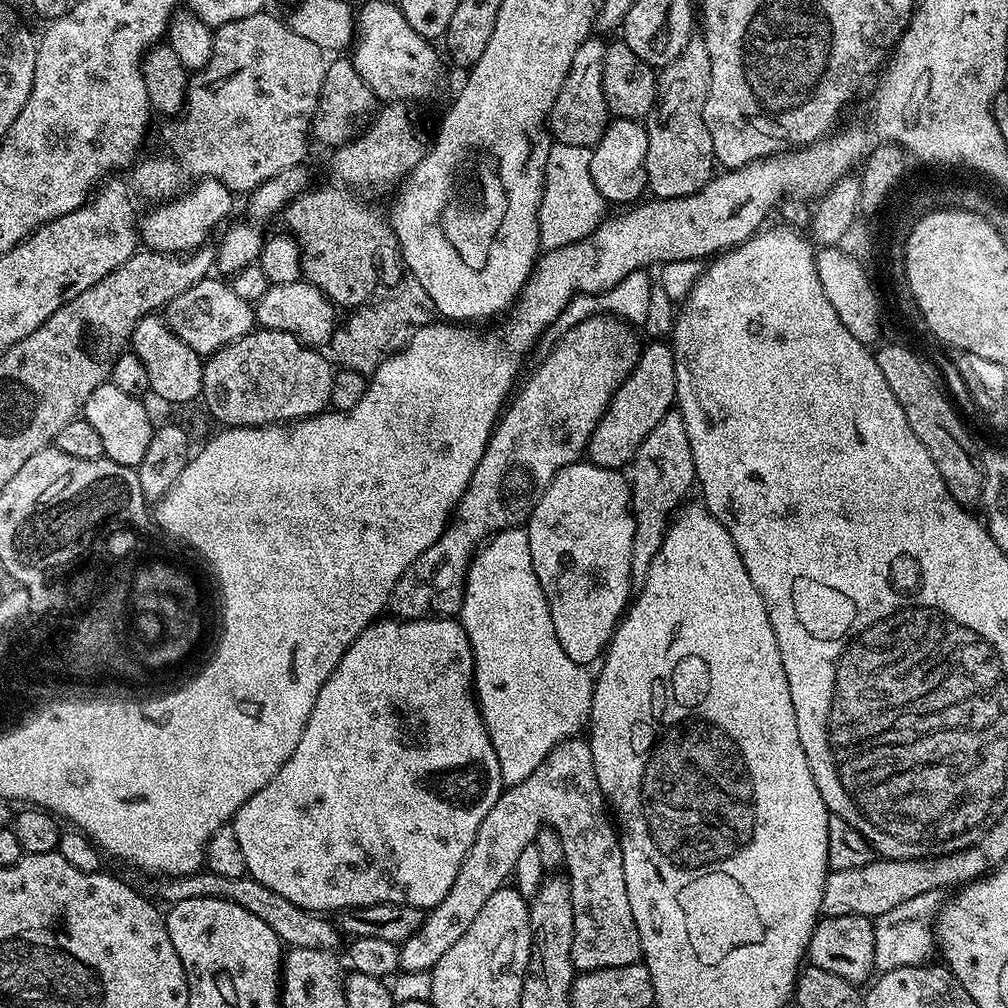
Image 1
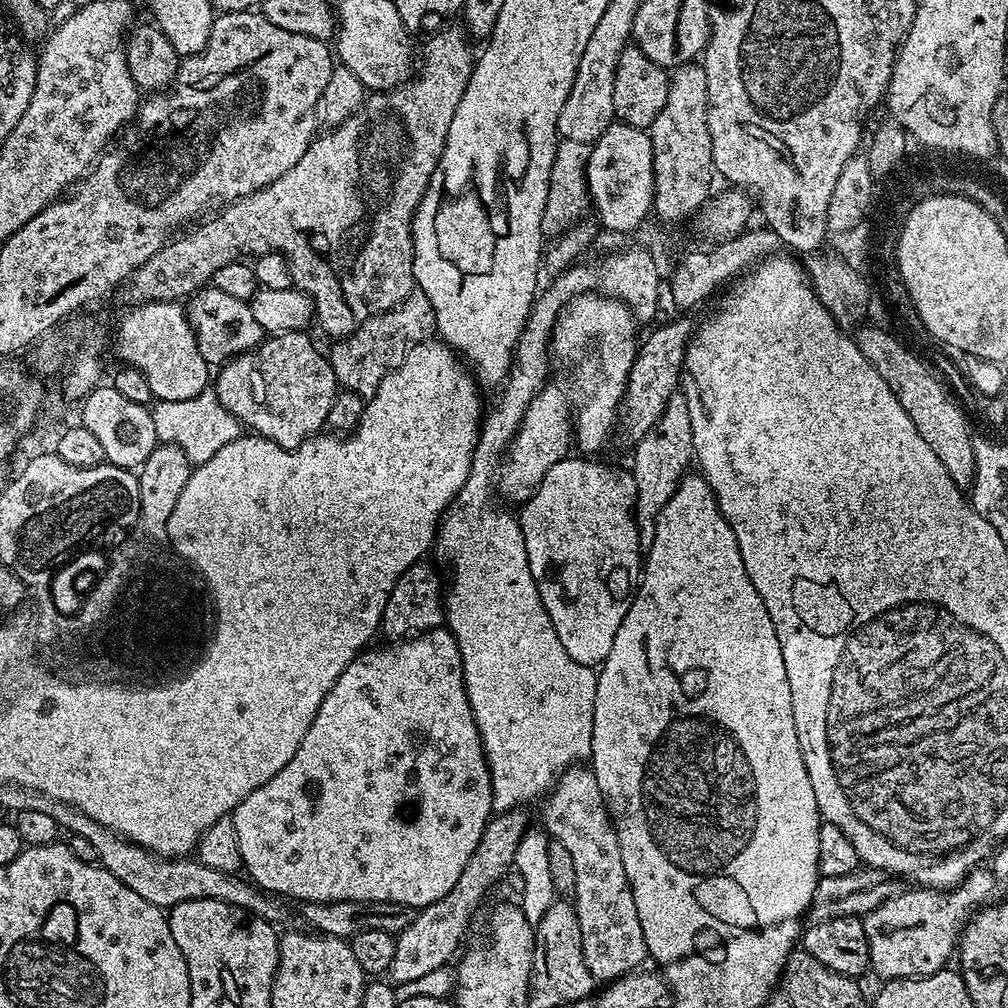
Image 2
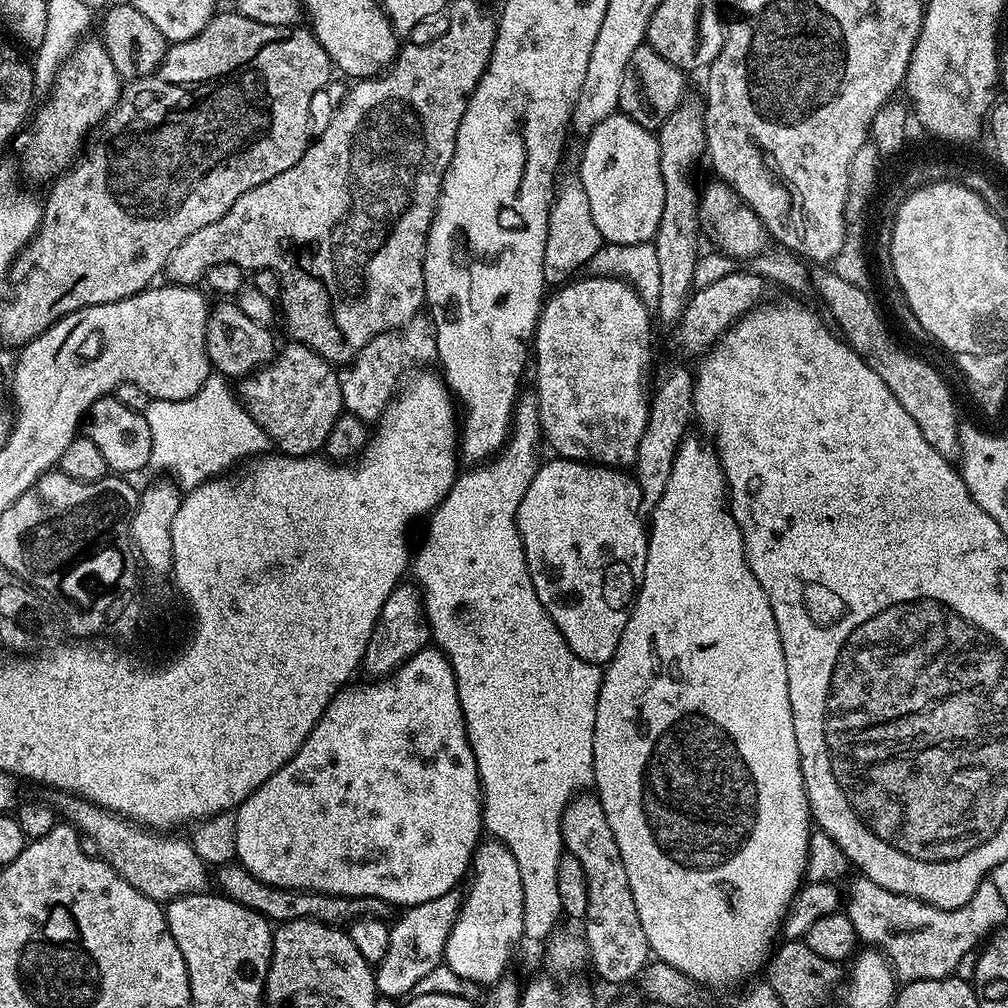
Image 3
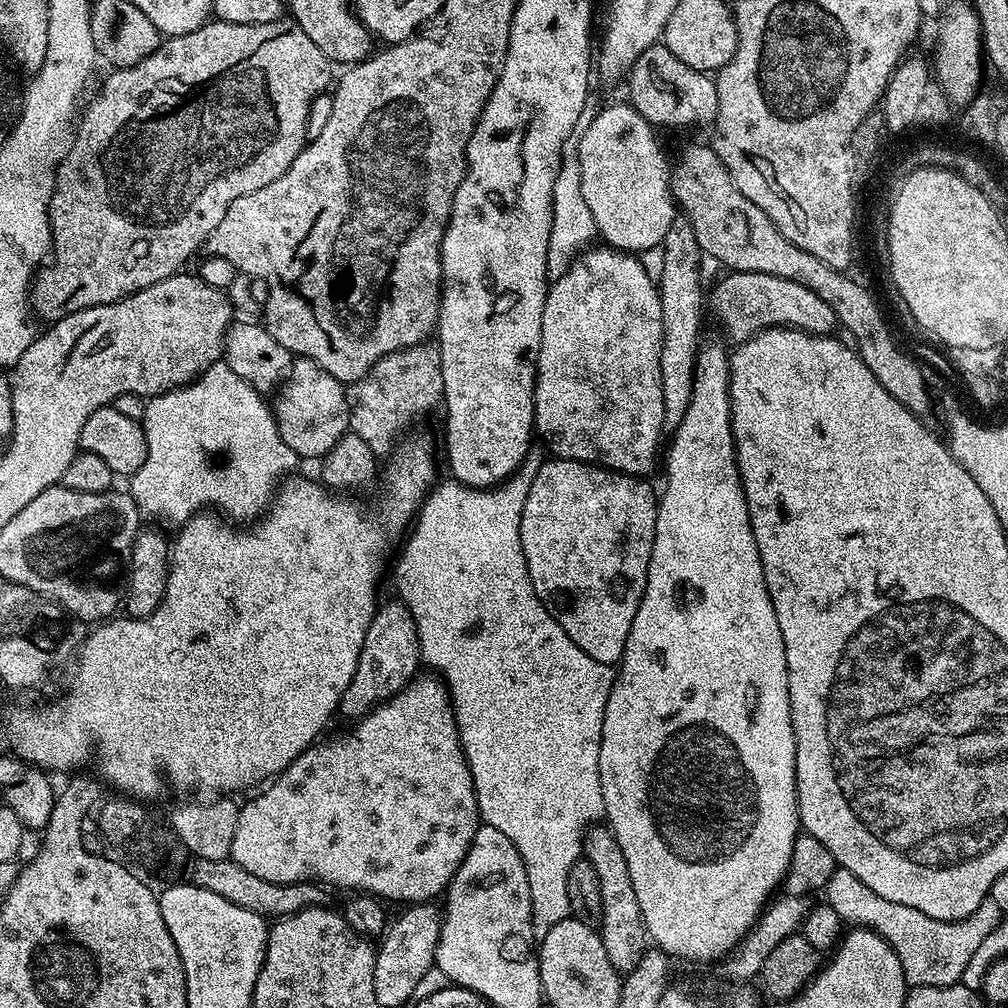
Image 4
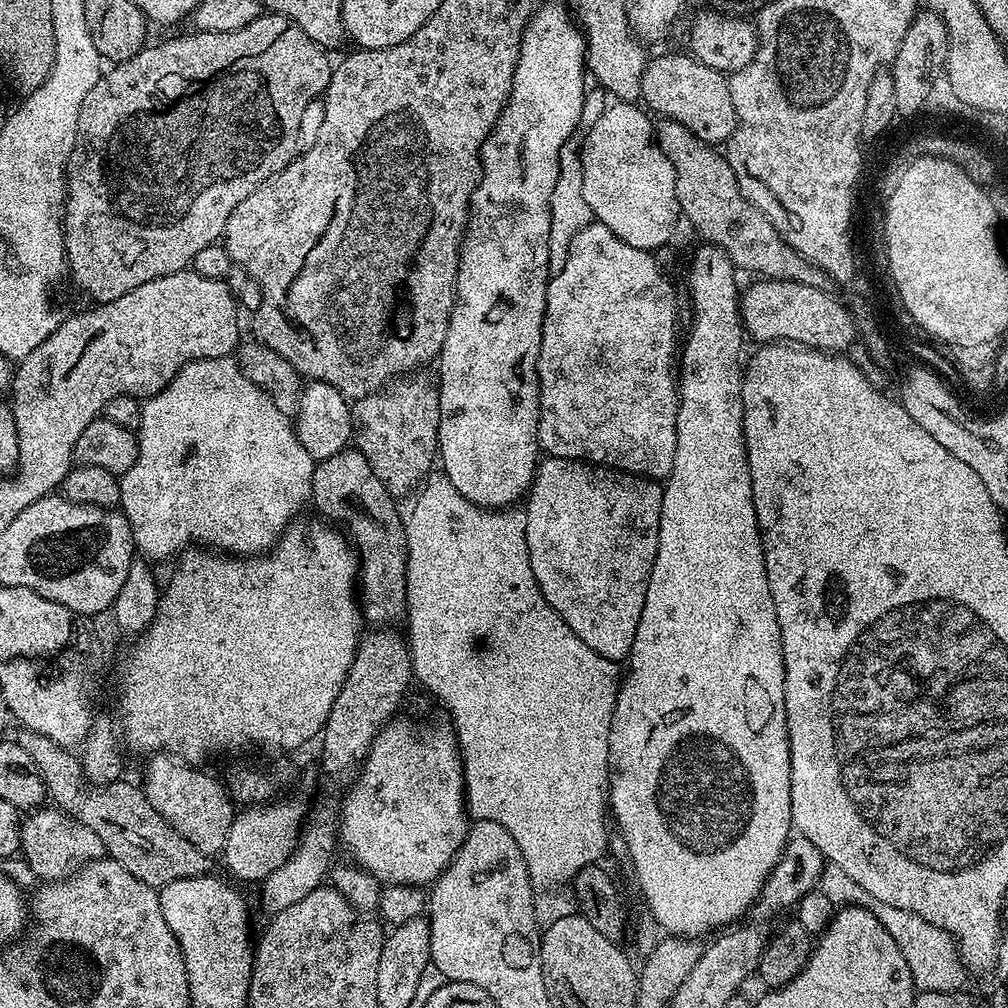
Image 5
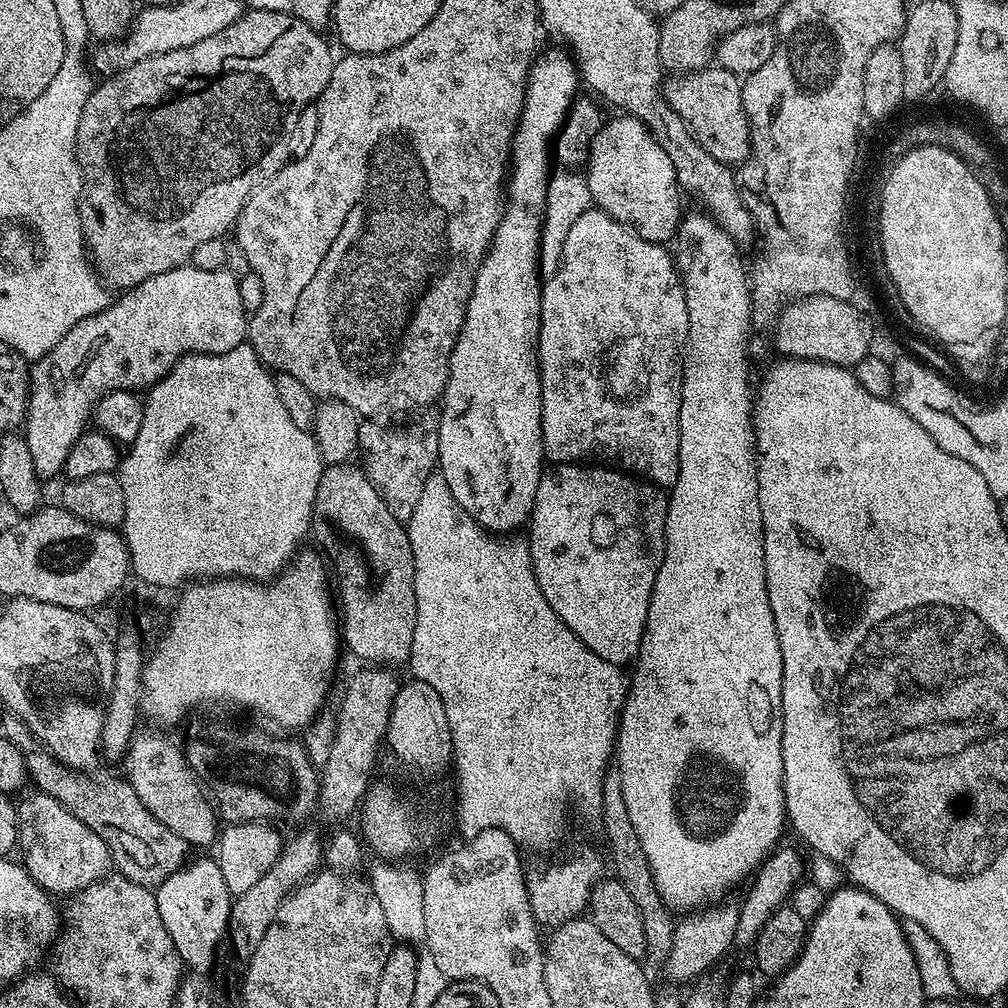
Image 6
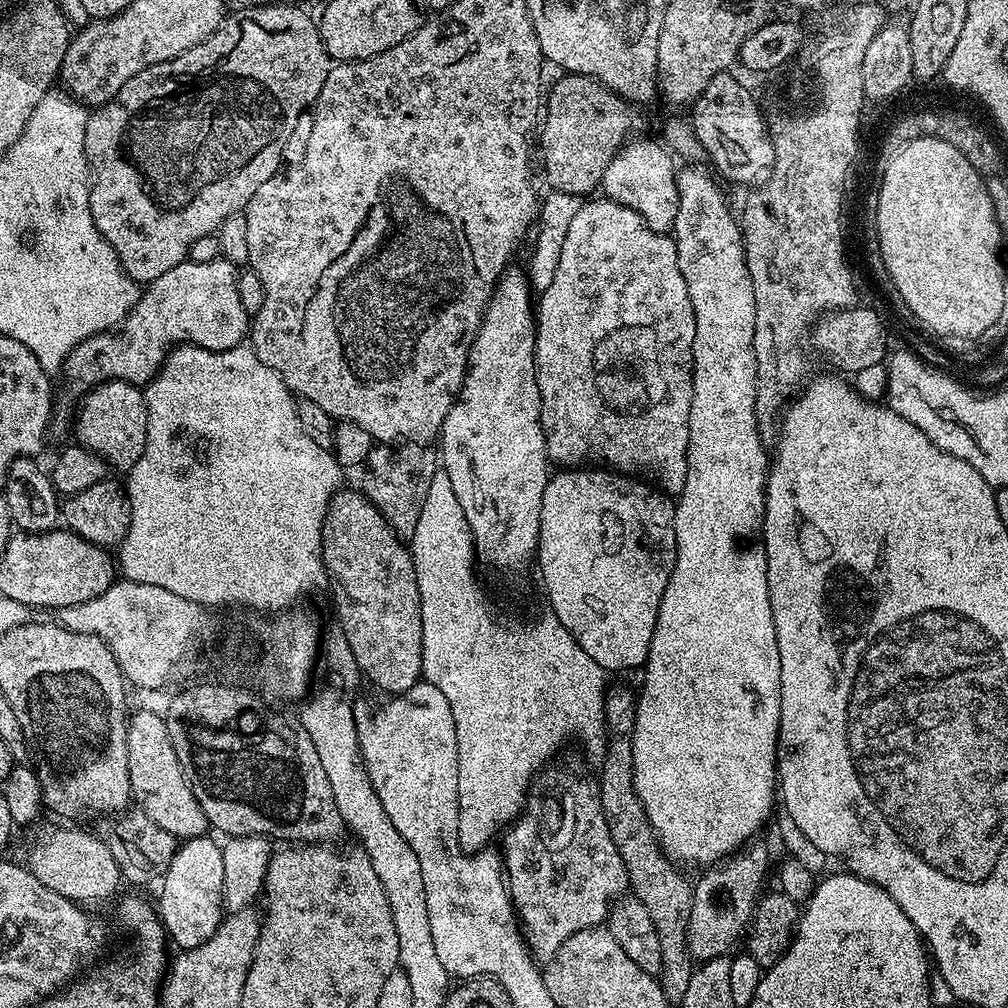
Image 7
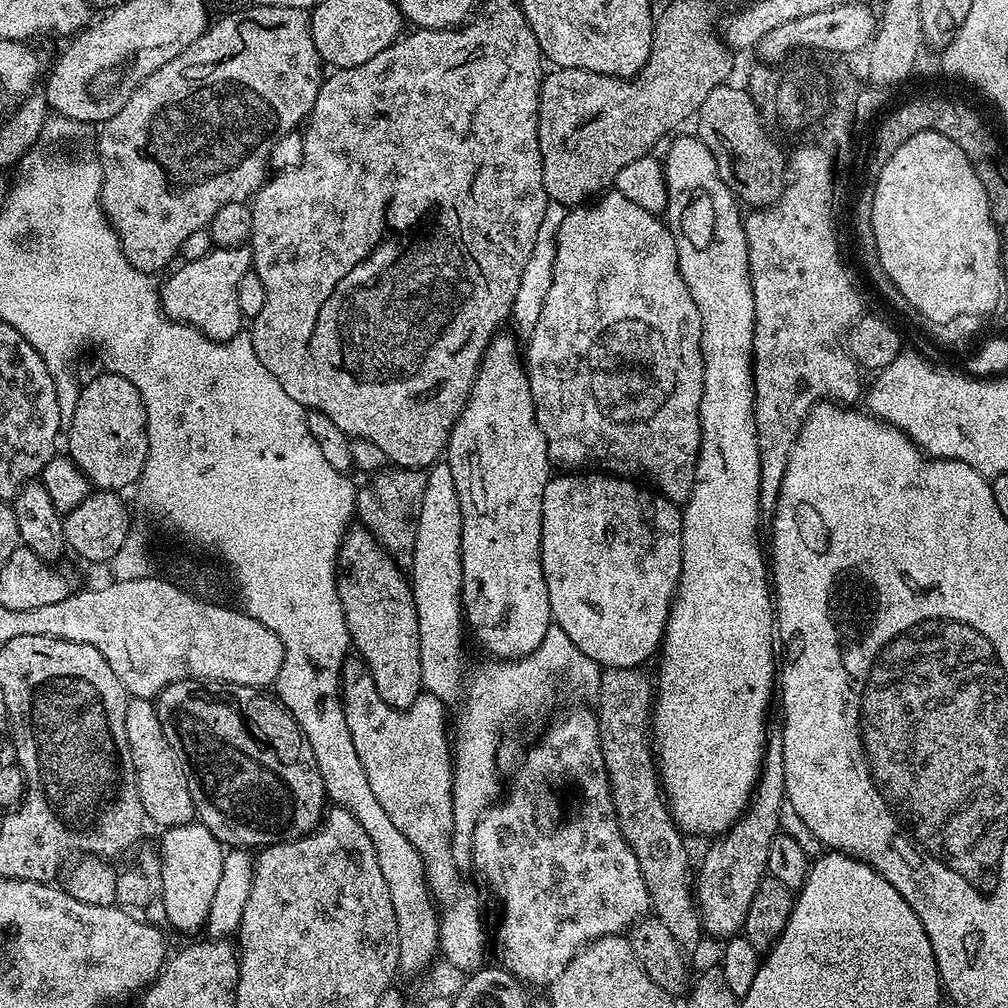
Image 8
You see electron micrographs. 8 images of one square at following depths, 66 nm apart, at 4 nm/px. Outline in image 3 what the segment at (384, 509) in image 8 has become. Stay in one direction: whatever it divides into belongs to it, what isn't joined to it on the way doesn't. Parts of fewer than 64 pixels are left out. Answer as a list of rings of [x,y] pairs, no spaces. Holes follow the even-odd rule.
[[[421,314],[416,319],[391,332],[383,332],[360,349],[347,366],[339,369],[340,389],[344,412],[353,412],[356,417],[365,422],[376,422],[388,403],[392,401],[400,375],[411,368],[419,369],[420,363],[428,366],[436,360],[436,329],[427,315]]]

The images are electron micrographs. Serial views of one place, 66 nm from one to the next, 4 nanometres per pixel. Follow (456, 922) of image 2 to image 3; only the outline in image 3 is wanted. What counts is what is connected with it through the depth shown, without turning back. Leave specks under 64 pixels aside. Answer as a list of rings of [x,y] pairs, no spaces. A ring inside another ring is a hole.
[[[453,890],[442,894],[442,898],[405,907],[401,911],[404,913],[395,917],[390,927],[390,947],[386,950],[386,958],[382,958],[382,962],[374,968],[376,990],[381,997],[404,998],[415,993],[418,982],[433,975],[439,969],[436,967],[441,967],[444,947],[460,913],[461,899],[461,893]]]

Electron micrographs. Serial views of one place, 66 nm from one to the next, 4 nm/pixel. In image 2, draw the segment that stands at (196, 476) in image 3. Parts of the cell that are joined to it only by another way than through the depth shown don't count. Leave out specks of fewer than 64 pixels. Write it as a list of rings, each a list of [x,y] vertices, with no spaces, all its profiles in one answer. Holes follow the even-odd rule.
[[[205,390],[194,398],[186,398],[186,402],[159,401],[152,408],[154,430],[157,441],[166,444],[177,444],[186,454],[193,466],[205,464],[222,446],[234,442],[242,434],[240,421],[218,402],[215,391]]]

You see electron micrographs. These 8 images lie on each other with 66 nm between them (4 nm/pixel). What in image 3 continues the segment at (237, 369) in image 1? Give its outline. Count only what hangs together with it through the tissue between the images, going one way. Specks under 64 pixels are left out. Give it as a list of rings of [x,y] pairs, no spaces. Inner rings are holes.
[[[289,343],[289,348],[281,347],[278,355],[269,360],[262,368],[243,377],[238,384],[240,403],[262,426],[273,445],[276,444],[281,453],[286,456],[311,456],[319,453],[328,440],[334,422],[342,414],[342,390],[337,369],[327,360],[323,360],[316,352],[304,344]]]

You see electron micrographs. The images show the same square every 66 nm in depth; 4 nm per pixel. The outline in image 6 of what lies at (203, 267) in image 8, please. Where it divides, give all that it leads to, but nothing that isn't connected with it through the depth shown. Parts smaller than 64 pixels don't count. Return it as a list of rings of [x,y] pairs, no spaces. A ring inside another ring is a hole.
[[[191,266],[154,274],[138,286],[121,291],[106,310],[80,320],[43,358],[30,368],[28,414],[22,425],[22,435],[30,446],[36,473],[42,478],[60,476],[66,454],[89,427],[96,405],[104,396],[116,391],[139,393],[153,388],[184,356],[192,353],[222,354],[245,343],[250,336],[250,320],[238,294],[238,278],[227,268],[198,270]]]

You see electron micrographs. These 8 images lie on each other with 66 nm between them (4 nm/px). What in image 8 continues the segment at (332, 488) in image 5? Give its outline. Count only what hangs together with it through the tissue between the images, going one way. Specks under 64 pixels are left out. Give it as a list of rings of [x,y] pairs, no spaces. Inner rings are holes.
[[[352,526],[344,533],[344,541],[340,544],[336,585],[348,633],[352,639],[352,648],[374,678],[374,686],[378,686],[378,698],[382,698],[382,702],[386,702],[386,706],[391,708],[409,708],[424,692],[425,673],[422,670],[422,654],[419,650],[418,610],[415,608],[409,577],[394,557],[369,534],[367,527]]]

